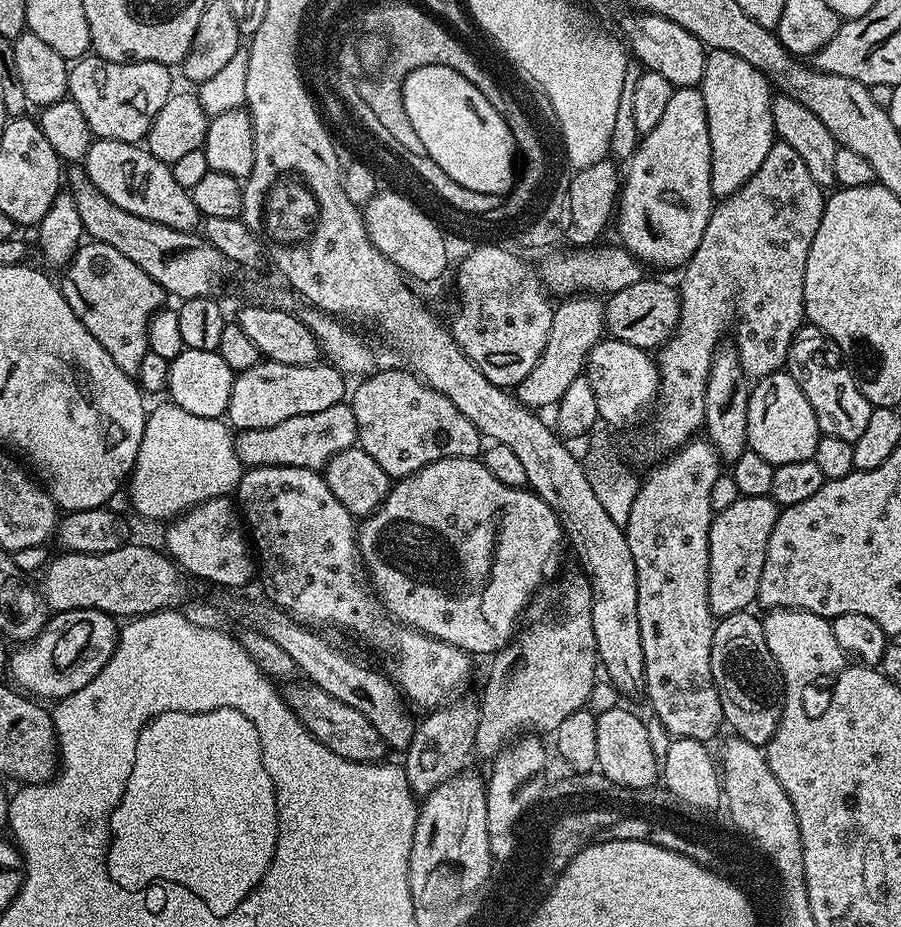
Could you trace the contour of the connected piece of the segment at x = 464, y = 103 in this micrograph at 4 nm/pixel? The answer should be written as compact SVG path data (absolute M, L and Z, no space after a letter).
M434 62L406 77L400 85L400 97L407 127L428 144L430 156L458 186L495 198L511 191L518 176L518 152L512 131L475 79L458 74L451 63Z

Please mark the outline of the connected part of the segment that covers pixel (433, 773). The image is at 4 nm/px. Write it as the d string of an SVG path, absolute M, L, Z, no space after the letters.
M452 698L443 706L429 711L424 721L415 725L412 740L407 748L403 749L402 767L406 774L406 782L412 787L412 794L417 798L429 796L438 786L442 786L450 778L463 771L469 764L468 759L473 759L476 751L476 735L478 734L478 718L480 717L480 705L475 699L460 700Z

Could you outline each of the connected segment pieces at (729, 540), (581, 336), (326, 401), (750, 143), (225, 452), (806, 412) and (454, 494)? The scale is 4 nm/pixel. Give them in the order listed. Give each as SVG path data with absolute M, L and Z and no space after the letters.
M741 496L734 502L734 506L726 506L726 510L713 515L708 535L708 605L712 608L713 617L723 618L742 612L757 603L758 578L762 578L770 530L774 530L774 522L780 514L781 509L771 496Z
M577 294L561 299L553 307L546 350L542 350L542 358L538 358L534 370L530 370L530 374L526 374L526 378L522 378L522 382L517 384L514 389L514 395L521 404L525 404L533 410L544 410L540 408L546 407L547 404L548 407L555 406L562 398L564 391L570 387L570 382L574 382L574 378L578 378L585 371L590 350L606 332L604 326L604 304L596 300L599 299L592 294Z
M261 359L259 364L250 366L250 370L235 373L226 420L236 430L258 430L278 426L278 422L286 422L286 418L298 414L318 414L318 410L326 410L326 406L334 406L345 399L344 383L344 373L327 362L286 366L282 362Z
M711 49L706 58L706 74L702 74L699 84L702 98L706 102L706 122L710 130L710 186L713 197L723 198L734 194L742 185L766 162L766 154L770 154L772 145L777 139L772 102L774 88L767 76L750 66L746 58L738 58L738 54L730 54L730 50Z
M165 402L153 412L151 409L144 422L142 446L138 446L138 458L130 477L132 504L146 519L168 522L177 515L178 509L187 510L202 500L235 493L241 475L242 465L236 453L234 432L223 419L198 418L198 414L189 414L178 405Z
M786 370L759 377L751 385L748 393L746 434L748 448L762 454L762 458L766 458L766 462L774 466L811 460L814 450L818 450L822 435L814 418L814 410L810 402L806 402L806 394L802 394L798 382L794 382L794 378Z
M463 456L462 458L442 458L438 462L430 462L420 472L409 476L401 476L388 489L387 498L381 502L369 516L363 517L358 524L358 543L362 567L370 581L370 587L377 599L384 605L384 611L393 620L404 625L405 628L414 628L416 631L434 637L447 644L458 646L462 651L475 654L477 657L491 657L493 654L507 648L513 636L518 631L518 625L525 615L528 601L536 595L545 579L544 571L552 560L552 555L565 543L566 537L560 520L541 496L527 487L515 488L506 486L486 470L483 459Z

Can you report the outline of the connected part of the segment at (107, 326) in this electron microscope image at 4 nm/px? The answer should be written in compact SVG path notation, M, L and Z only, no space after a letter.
M97 240L81 243L62 275L64 280L59 281L60 291L66 302L70 302L70 310L74 310L82 326L102 342L102 350L114 358L118 370L135 377L138 366L142 366L142 358L149 352L148 327L152 315L166 304L164 288L158 286L146 270L134 266L126 254Z

